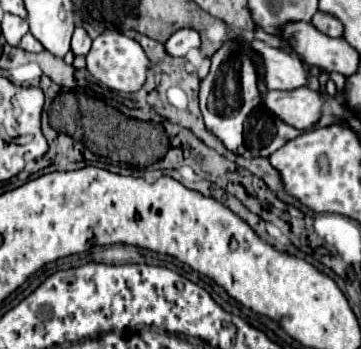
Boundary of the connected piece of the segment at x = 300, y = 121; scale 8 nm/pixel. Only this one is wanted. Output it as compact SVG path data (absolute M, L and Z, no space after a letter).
M308 86L290 92L272 90L266 94L266 106L286 124L298 130L314 128L322 116L322 96Z

